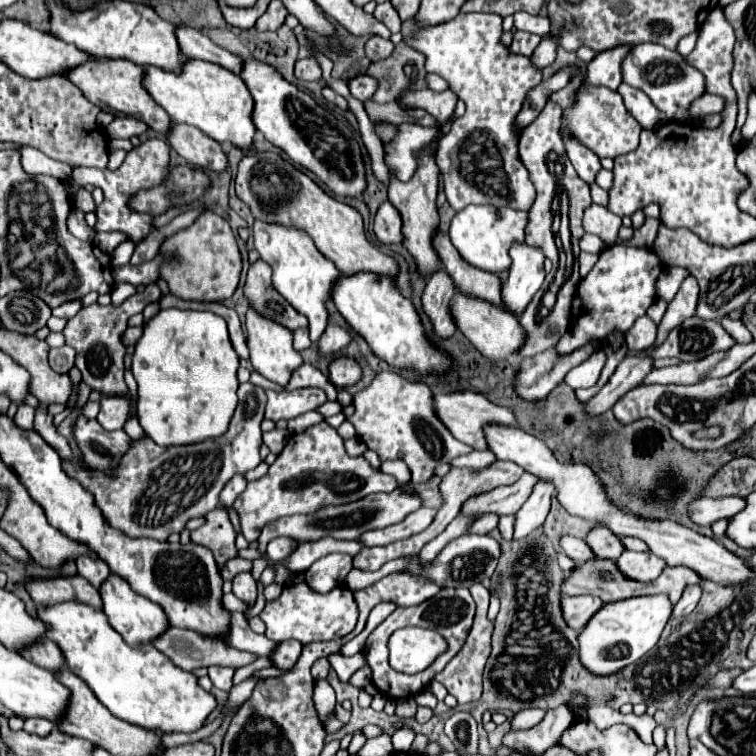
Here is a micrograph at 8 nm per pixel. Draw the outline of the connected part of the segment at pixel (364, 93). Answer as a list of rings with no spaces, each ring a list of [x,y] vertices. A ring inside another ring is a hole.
[[[358,75],[358,77],[348,81],[348,89],[350,89],[352,97],[356,97],[360,101],[366,101],[376,91],[376,81],[372,77],[368,77],[368,75]]]

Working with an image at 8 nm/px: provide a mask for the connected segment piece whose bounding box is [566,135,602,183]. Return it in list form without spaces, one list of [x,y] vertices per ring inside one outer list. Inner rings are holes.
[[[570,135],[570,139],[566,139],[566,153],[568,153],[568,157],[570,157],[576,173],[580,175],[580,179],[586,181],[586,183],[592,183],[594,177],[596,177],[596,173],[598,173],[598,169],[602,167],[598,155],[594,151],[590,151],[588,147],[584,147],[572,135]]]

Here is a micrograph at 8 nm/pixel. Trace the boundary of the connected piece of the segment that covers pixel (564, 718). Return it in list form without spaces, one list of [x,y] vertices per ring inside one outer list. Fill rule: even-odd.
[[[568,707],[550,709],[546,717],[532,729],[526,731],[510,731],[504,735],[504,743],[514,747],[516,751],[532,751],[532,755],[542,755],[546,749],[556,745],[558,735],[572,725],[574,717]]]

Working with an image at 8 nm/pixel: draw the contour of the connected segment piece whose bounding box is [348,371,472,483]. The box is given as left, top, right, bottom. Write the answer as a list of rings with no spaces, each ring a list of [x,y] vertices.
[[[394,371],[378,373],[366,389],[354,395],[354,407],[356,413],[348,417],[348,421],[356,427],[356,437],[360,437],[368,449],[376,451],[382,461],[402,459],[412,473],[412,483],[428,483],[438,465],[472,451],[470,445],[458,441],[438,419],[434,395],[428,385],[408,381]]]

